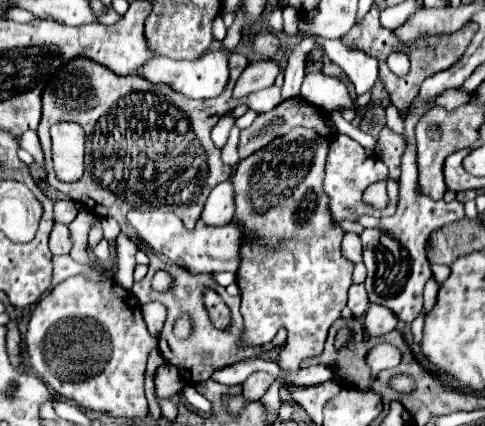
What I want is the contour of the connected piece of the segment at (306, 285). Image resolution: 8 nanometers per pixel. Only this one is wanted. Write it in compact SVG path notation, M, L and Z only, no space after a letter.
M293 128L289 134L275 138L267 148L241 160L231 178L235 188L233 222L241 224L241 228L249 228L253 236L261 234L261 240L269 240L269 244L261 248L241 244L237 286L241 290L245 340L249 344L271 342L275 332L285 326L287 340L279 352L281 370L299 370L299 364L305 358L313 358L323 352L327 330L341 316L341 310L347 304L347 290L353 284L353 264L341 254L341 238L345 232L333 224L333 218L329 218L329 196L323 190L327 150L327 138L321 138L309 128Z

